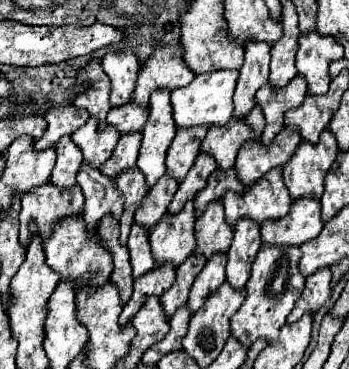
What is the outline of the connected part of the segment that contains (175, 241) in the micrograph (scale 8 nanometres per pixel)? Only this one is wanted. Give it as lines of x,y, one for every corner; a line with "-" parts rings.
187,201
177,215
163,215
163,219
149,233
155,265
171,263
179,267
195,251
195,215
193,201

